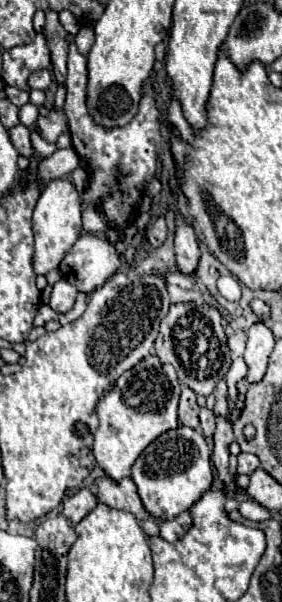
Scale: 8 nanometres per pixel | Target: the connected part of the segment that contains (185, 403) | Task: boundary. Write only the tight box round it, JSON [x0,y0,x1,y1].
[179,386,199,428]

